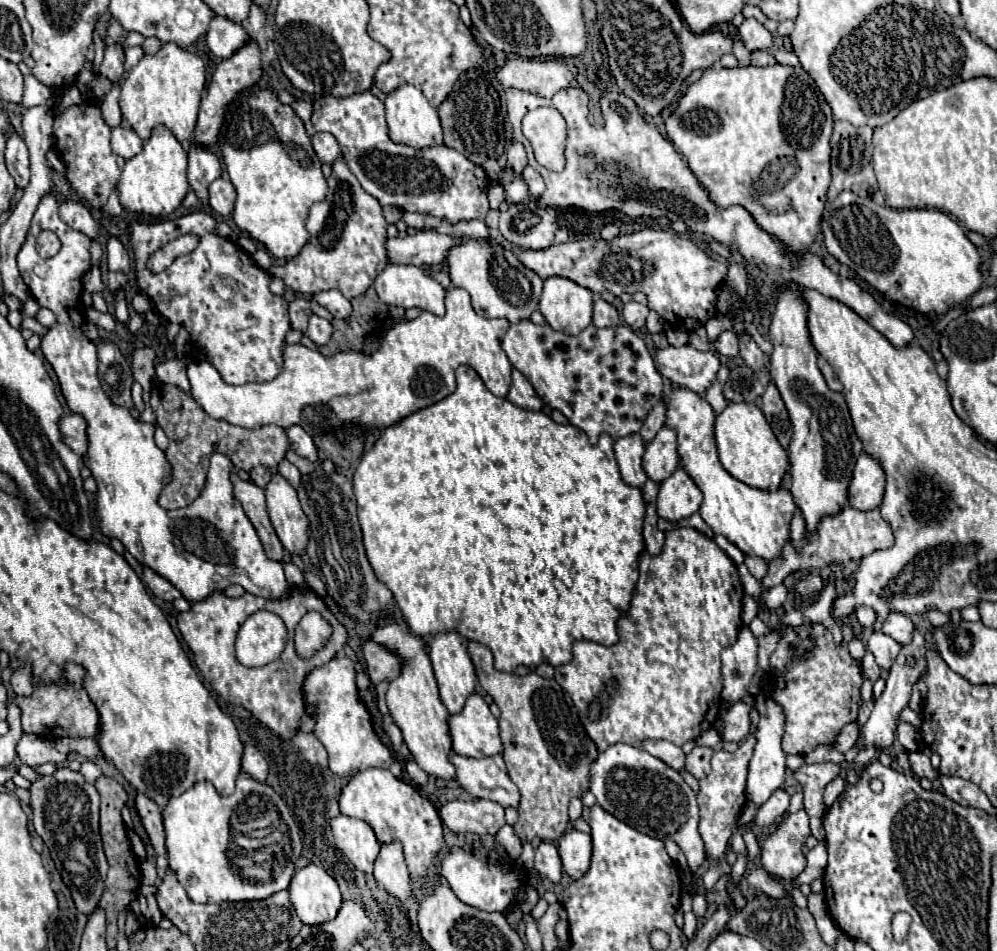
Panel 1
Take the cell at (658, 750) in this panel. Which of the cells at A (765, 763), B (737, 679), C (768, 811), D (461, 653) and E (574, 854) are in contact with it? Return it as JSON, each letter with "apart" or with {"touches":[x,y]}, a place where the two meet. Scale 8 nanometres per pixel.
{"A":"apart","B":"apart","C":"apart","D":"apart","E":"apart"}

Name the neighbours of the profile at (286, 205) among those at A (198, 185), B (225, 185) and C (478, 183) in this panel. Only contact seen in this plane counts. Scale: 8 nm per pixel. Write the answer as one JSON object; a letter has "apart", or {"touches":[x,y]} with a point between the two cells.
{"A":{"touches":[222,163]},"B":{"touches":[235,191]},"C":{"touches":[306,129]}}

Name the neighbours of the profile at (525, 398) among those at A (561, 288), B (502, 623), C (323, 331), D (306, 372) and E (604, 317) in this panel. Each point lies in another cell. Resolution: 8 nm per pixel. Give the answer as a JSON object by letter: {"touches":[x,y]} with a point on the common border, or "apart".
{"A":"apart","B":{"touches":[520,406]},"C":"apart","D":{"touches":[509,382]},"E":"apart"}

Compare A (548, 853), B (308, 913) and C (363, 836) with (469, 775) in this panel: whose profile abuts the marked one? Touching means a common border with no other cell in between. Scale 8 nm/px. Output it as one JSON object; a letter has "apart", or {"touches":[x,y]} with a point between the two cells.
{"A":"apart","B":"apart","C":"apart"}

